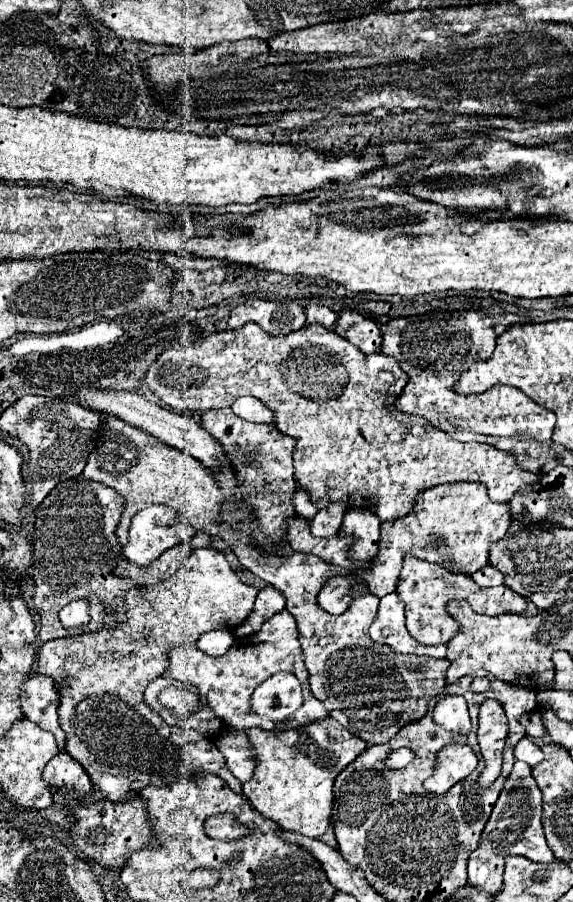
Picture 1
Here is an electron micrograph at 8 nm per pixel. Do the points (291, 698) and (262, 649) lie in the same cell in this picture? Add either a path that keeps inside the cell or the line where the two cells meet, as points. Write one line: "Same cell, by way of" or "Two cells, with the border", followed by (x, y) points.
Two cells, with the border (250, 706), (250, 696), (253, 694), (256, 686), (266, 681), (268, 676), (278, 672), (291, 672), (298, 677), (302, 687), (303, 705)

